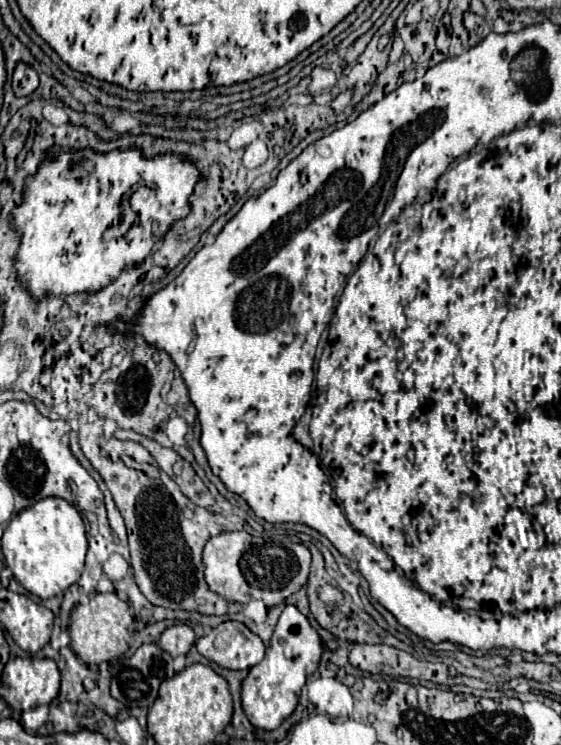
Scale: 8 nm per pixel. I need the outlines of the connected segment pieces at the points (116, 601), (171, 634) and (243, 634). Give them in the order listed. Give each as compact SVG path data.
M94 593L88 601L78 603L70 617L70 647L84 663L102 663L128 651L134 635L134 613L116 593Z
M178 623L178 625L168 627L168 629L162 633L158 645L160 645L160 649L164 649L166 653L170 653L172 657L178 657L178 655L186 655L186 653L190 651L190 647L194 645L194 641L196 641L194 631L192 631L188 625Z
M226 621L196 641L196 649L224 669L252 669L264 659L264 643L244 623Z

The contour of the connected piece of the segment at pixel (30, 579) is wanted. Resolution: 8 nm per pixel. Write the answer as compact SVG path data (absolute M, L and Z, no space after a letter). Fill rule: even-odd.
M54 497L38 501L32 507L20 511L10 521L2 537L2 553L8 569L28 593L40 599L62 595L80 579L86 549L86 531L78 509L68 505L68 501Z

